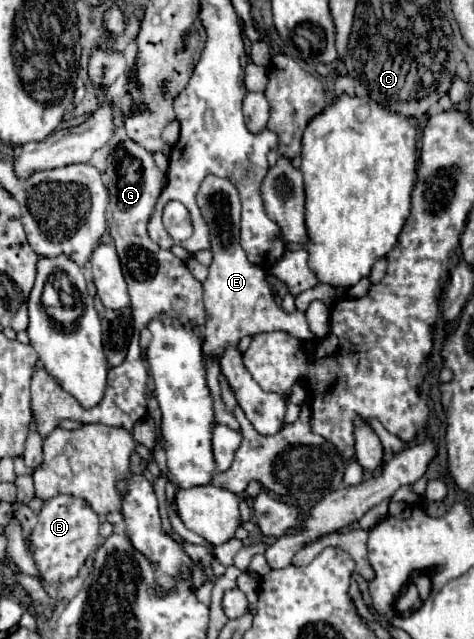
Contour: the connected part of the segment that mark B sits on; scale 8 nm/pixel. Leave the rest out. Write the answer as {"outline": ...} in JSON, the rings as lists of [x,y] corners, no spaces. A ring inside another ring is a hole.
{"outline":[[[58,495],[48,499],[38,515],[38,525],[28,537],[28,541],[36,547],[34,559],[40,567],[42,577],[54,583],[72,579],[84,565],[88,553],[100,545],[98,529],[100,529],[98,515],[84,499],[72,495]]]}

